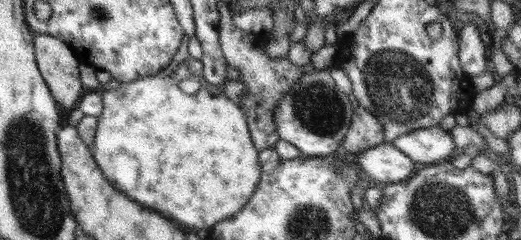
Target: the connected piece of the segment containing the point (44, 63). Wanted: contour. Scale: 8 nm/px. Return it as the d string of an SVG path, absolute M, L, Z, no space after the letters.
M48 33L34 35L33 46L37 66L46 86L49 87L55 103L59 103L66 109L73 110L85 94L84 85L82 85L80 79L80 61L68 44Z

